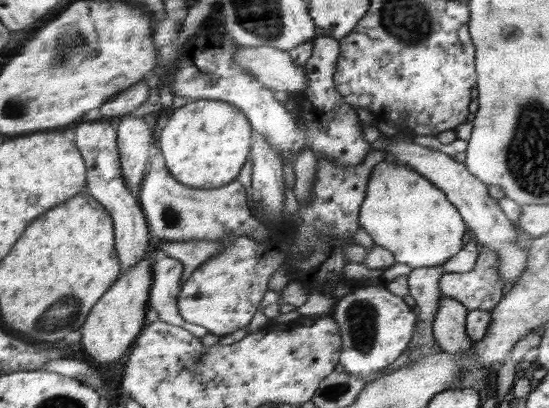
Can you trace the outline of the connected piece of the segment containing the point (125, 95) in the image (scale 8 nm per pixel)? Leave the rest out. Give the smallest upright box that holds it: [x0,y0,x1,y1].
[100,78,153,119]

